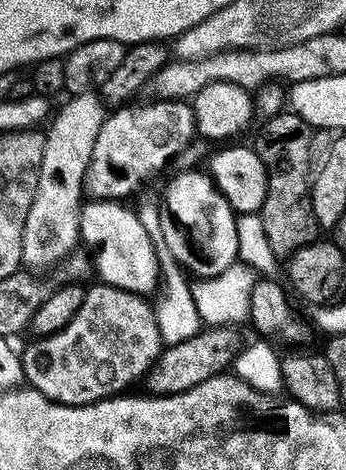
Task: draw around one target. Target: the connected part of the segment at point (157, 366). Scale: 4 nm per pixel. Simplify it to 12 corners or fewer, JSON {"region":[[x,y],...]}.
{"region":[[206,326],[163,347],[145,391],[171,396],[223,375],[241,327]]}

